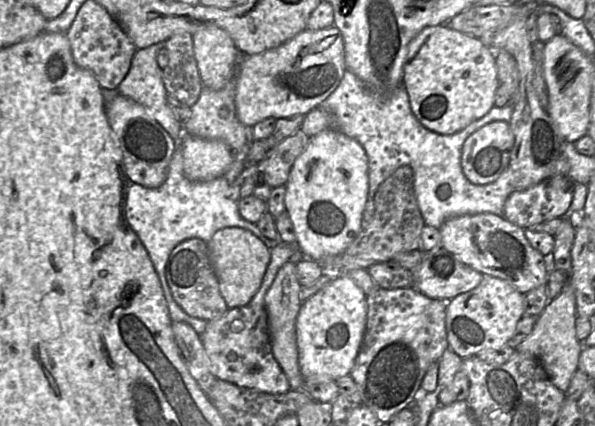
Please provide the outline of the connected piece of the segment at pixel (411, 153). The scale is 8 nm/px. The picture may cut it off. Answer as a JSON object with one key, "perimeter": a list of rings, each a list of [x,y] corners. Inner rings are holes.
{"perimeter":[[[346,70],[336,90],[318,107],[323,108],[331,115],[332,124],[335,128],[358,141],[364,148],[368,157],[369,169],[368,199],[374,199],[380,185],[399,167],[409,165],[414,172],[414,191],[426,226],[440,229],[447,219],[462,215],[492,213],[503,216],[505,202],[514,192],[510,167],[508,166],[493,183],[475,185],[463,173],[461,156],[464,142],[475,131],[493,121],[510,122],[514,111],[513,105],[506,105],[505,107],[493,106],[485,116],[472,122],[463,130],[452,135],[443,135],[425,128],[418,121],[411,110],[408,93],[403,85],[397,87],[390,94],[379,93],[373,90],[369,84],[359,79],[353,72]]]}

